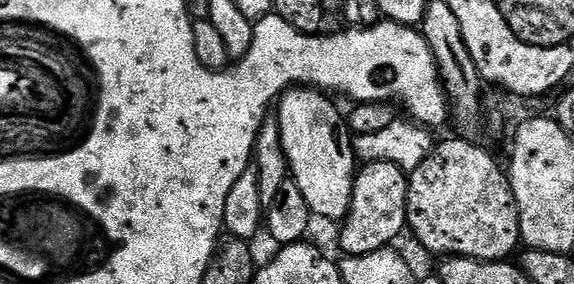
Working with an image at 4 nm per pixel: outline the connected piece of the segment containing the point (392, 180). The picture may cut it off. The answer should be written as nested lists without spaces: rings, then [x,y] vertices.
[[[390,162],[361,165],[356,171],[352,203],[342,220],[340,246],[348,256],[373,254],[391,247],[408,224],[408,174]]]

